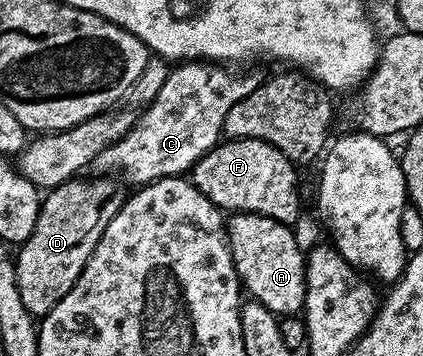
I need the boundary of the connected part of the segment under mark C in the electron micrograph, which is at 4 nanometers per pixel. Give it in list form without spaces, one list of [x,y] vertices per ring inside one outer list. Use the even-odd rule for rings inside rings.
[[[187,60],[171,67],[164,86],[156,94],[155,100],[144,108],[132,130],[105,148],[94,159],[93,167],[102,174],[120,174],[127,185],[134,184],[133,186],[151,184],[154,180],[163,180],[169,176],[185,177],[193,169],[194,163],[204,158],[204,154],[208,154],[223,139],[222,127],[224,118],[228,118],[228,110],[232,110],[240,98],[248,98],[248,94],[261,86],[264,79],[263,73],[246,72],[243,76],[237,76],[226,68],[229,67],[218,62],[200,60]]]

